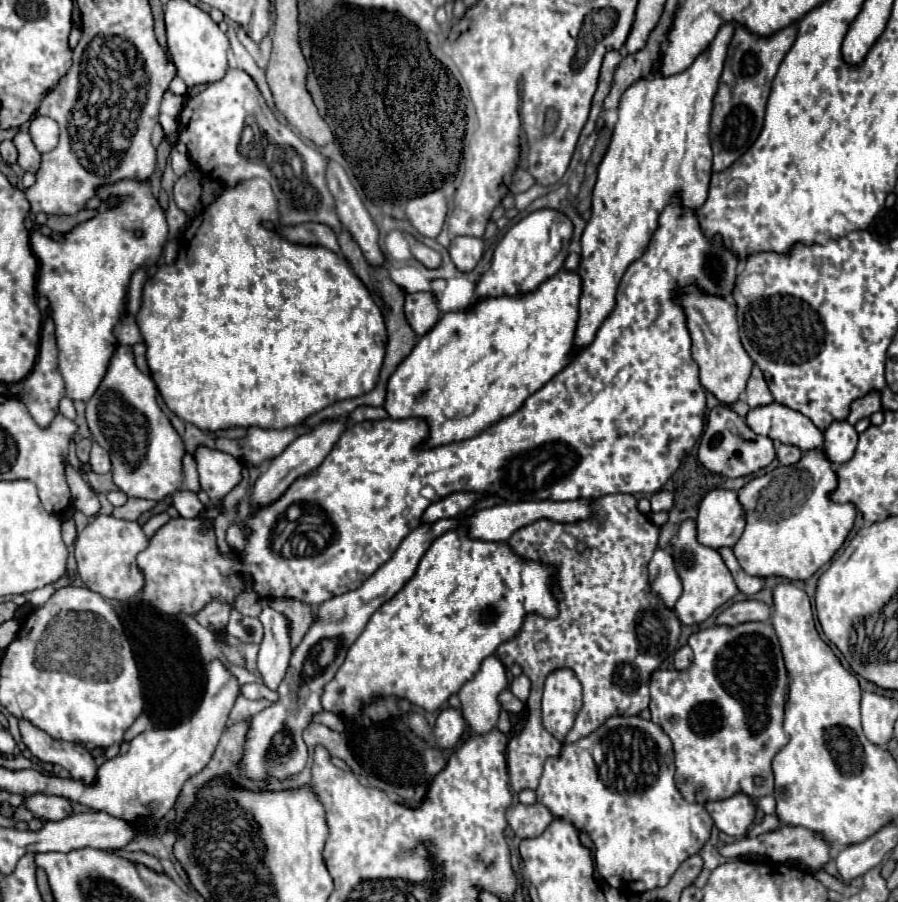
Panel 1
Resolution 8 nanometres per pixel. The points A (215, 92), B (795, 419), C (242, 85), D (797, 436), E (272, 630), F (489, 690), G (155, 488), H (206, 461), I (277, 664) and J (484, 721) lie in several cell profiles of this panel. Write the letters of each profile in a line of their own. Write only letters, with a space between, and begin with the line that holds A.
A C
B D
E I
F J
G
H

